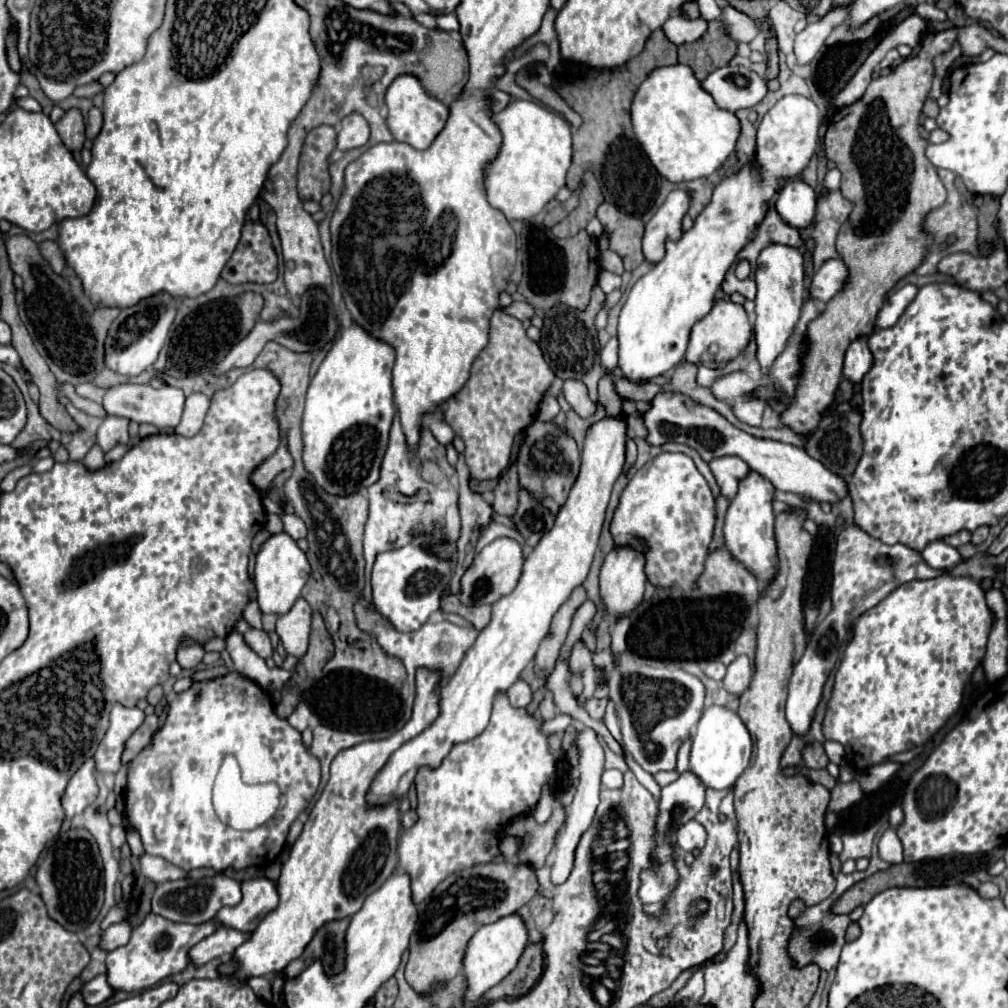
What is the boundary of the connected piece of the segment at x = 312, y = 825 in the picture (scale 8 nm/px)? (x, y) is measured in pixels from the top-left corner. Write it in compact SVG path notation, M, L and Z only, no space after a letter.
M418 670L416 702L410 722L390 738L362 742L360 746L352 746L352 750L342 750L334 758L330 780L314 804L300 838L290 848L290 856L276 880L280 896L276 910L272 910L232 954L232 960L238 964L236 978L240 978L242 984L254 976L284 972L288 962L300 958L322 924L356 914L364 898L392 876L398 864L398 802L384 806L384 810L368 810L366 792L380 766L436 718L438 702L436 674Z

